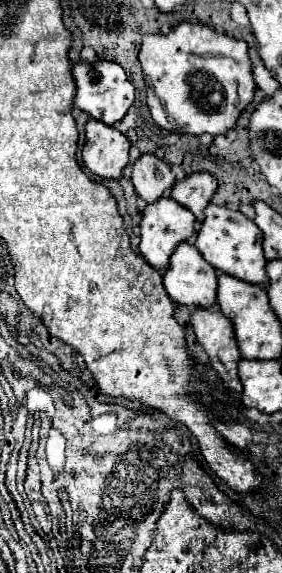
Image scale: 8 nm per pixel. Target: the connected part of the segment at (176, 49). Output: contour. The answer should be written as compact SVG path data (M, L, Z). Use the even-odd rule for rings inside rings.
M182 22L170 34L148 34L140 48L154 122L178 134L222 136L236 128L244 108L254 100L256 82L244 40L218 34L204 24Z

